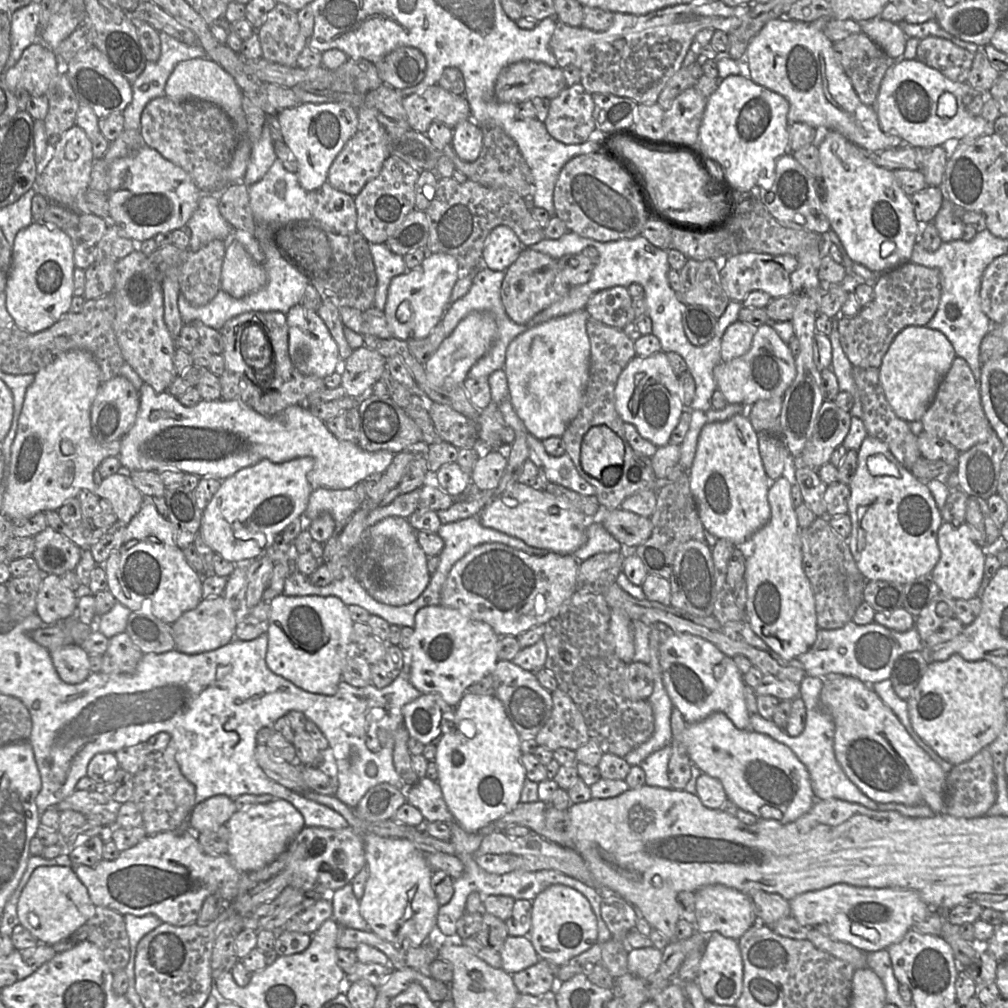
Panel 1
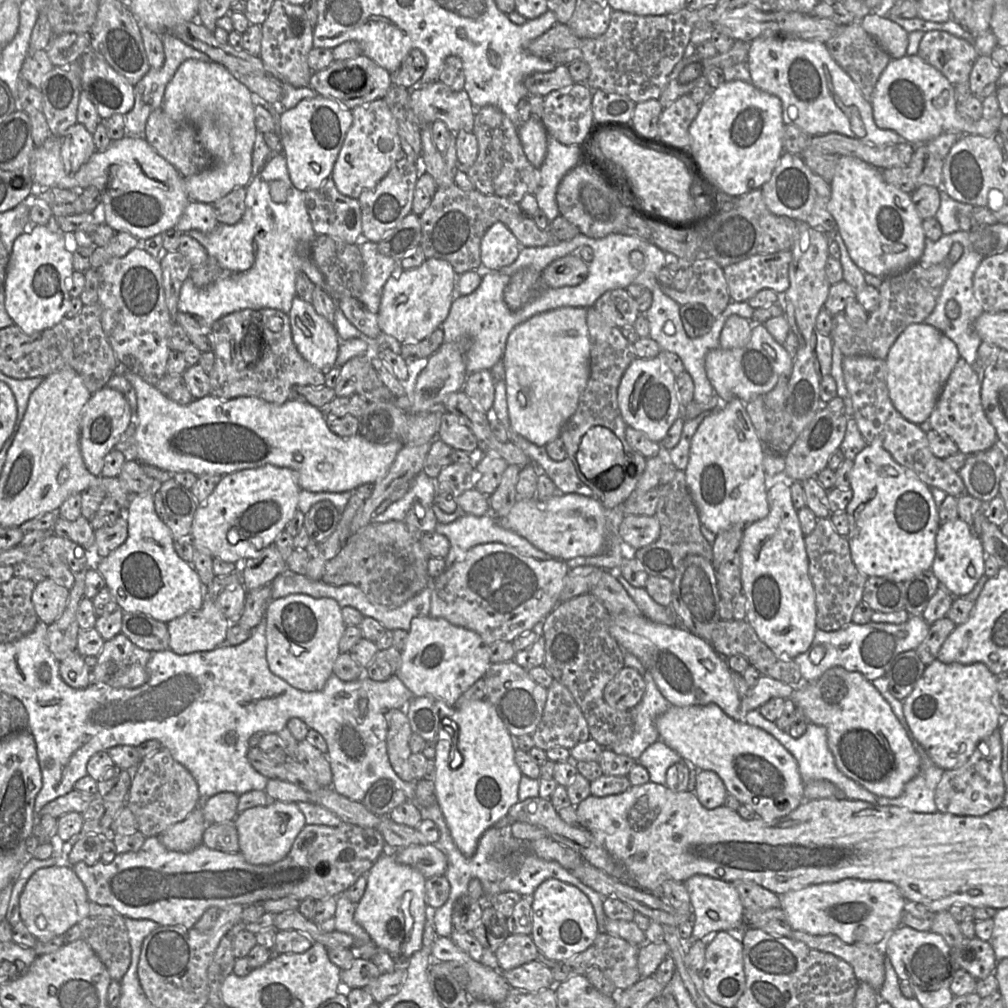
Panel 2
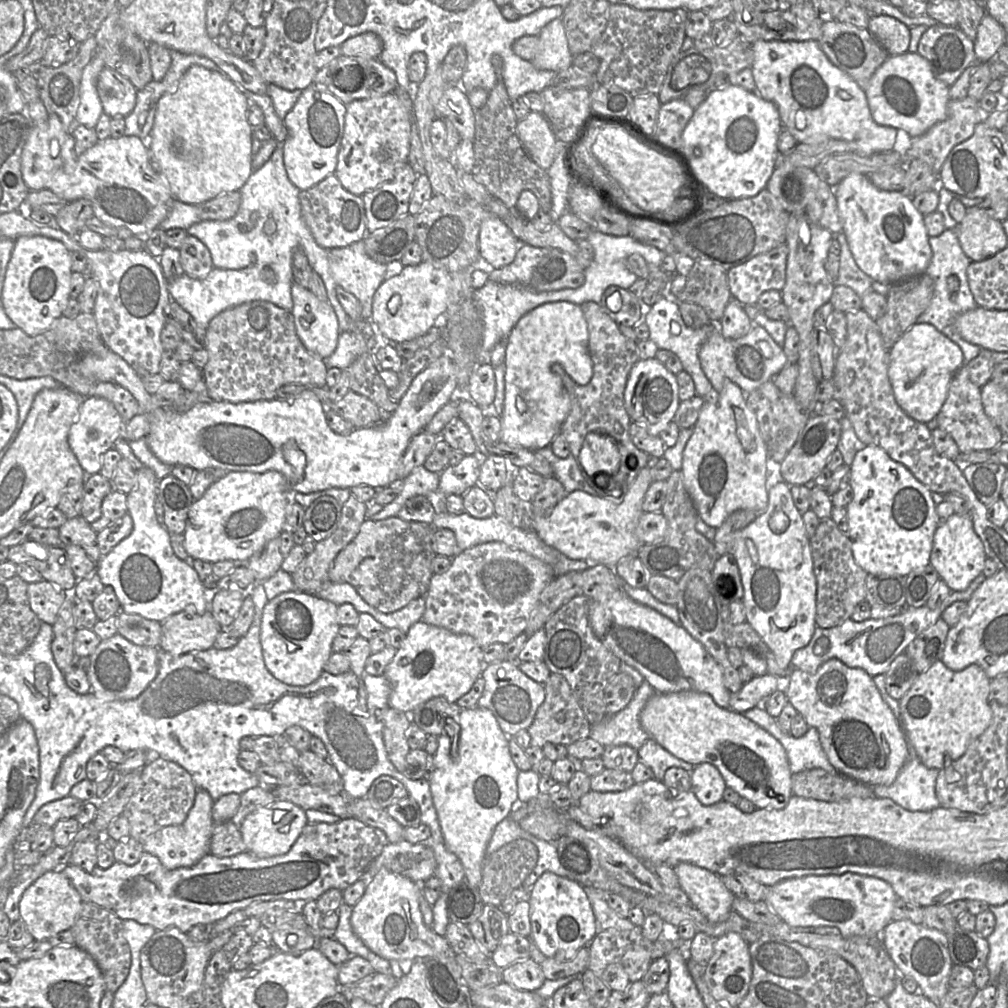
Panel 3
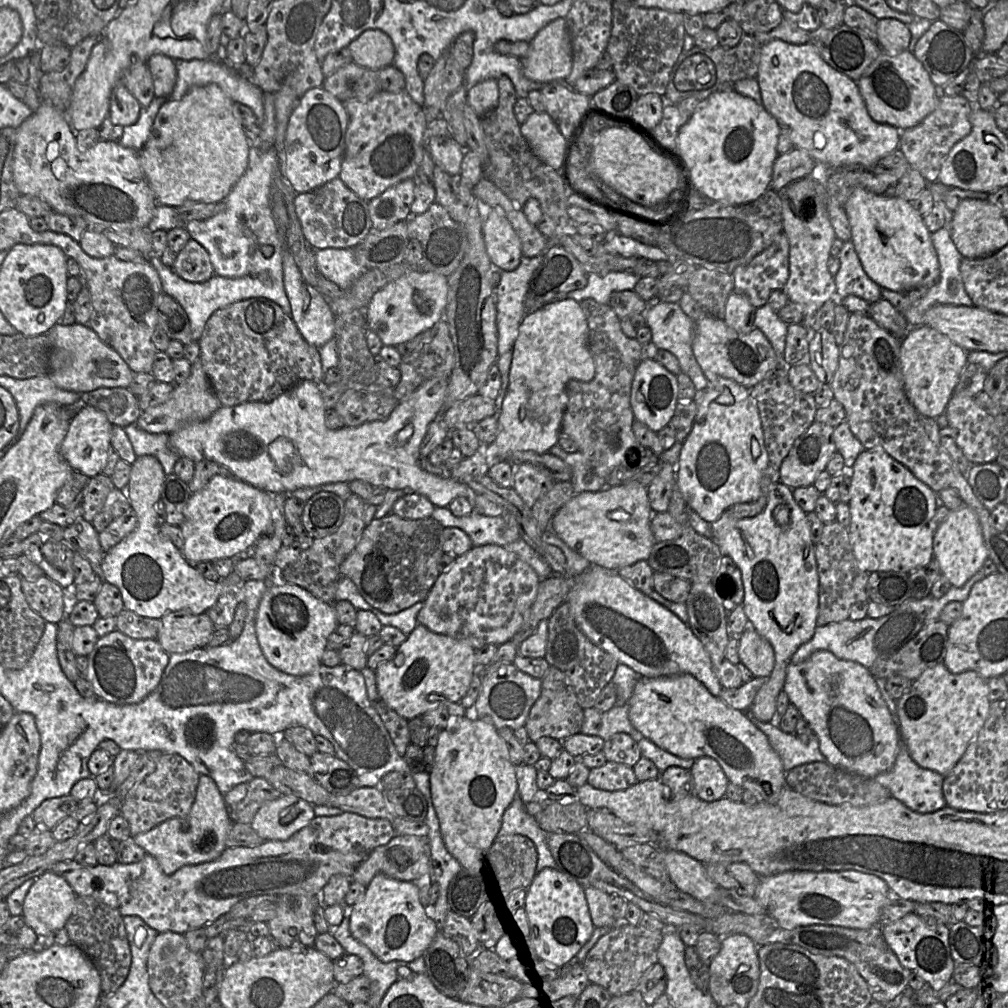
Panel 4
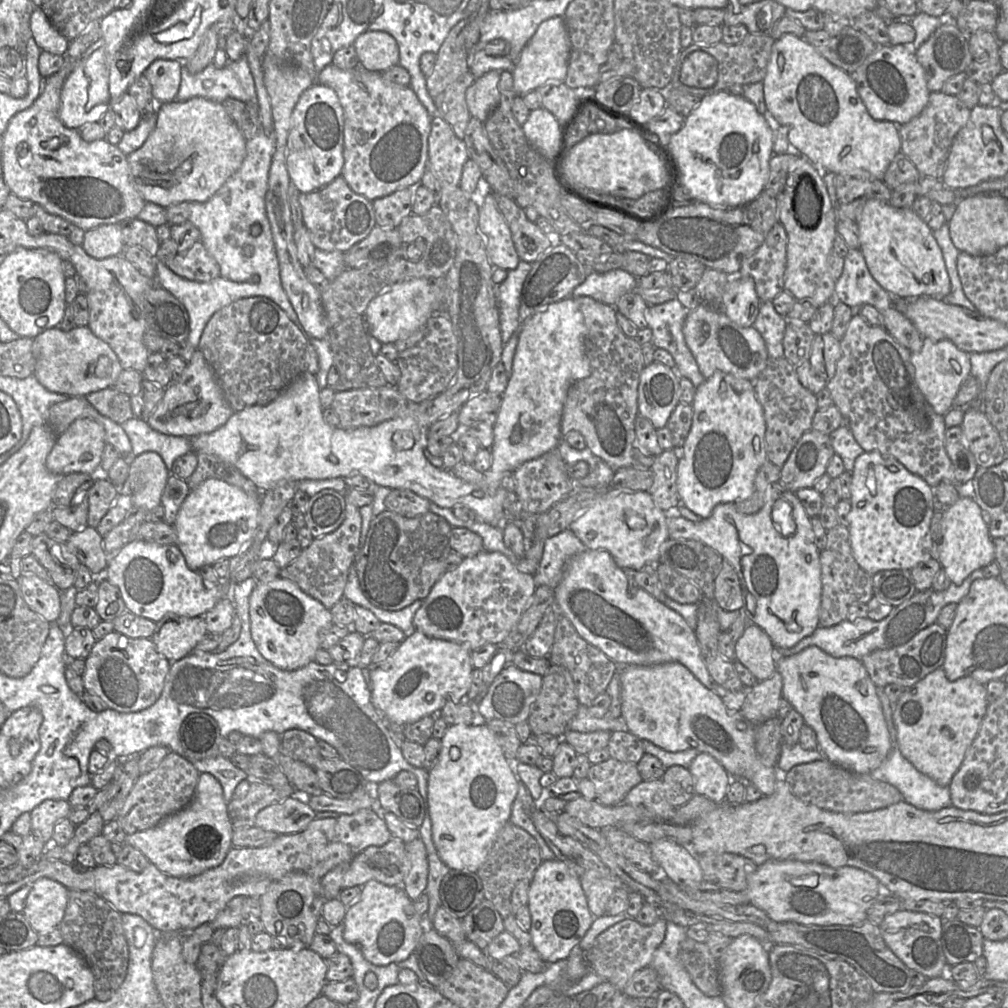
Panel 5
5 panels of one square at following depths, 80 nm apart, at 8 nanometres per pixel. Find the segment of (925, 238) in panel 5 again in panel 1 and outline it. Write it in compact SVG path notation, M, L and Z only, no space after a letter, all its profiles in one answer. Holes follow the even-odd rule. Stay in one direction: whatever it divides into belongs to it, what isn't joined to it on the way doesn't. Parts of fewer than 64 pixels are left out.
M835 130L820 131L818 150L822 167L822 176L819 181L823 189L823 211L829 219L831 229L838 235L851 260L864 265L876 273L882 274L910 262L913 247L919 238L919 224L915 217L913 204L910 200L911 198L906 195L899 186L894 176L894 172L890 169L879 167L874 164L862 153L862 149L864 148L850 142L847 138Z

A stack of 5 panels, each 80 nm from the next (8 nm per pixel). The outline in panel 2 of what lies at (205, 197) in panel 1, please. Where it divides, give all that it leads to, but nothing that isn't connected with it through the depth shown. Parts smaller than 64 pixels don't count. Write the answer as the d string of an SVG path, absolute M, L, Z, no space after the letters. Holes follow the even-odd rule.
M190 201L173 229L182 233L190 230L210 233L218 224L212 204Z

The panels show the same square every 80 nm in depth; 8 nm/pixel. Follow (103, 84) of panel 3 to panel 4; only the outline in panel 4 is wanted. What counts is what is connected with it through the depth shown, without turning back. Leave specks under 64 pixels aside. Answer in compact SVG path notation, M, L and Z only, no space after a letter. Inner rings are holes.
M122 82L113 88L109 107L109 118L113 125L125 127L134 124L139 118L141 107Z

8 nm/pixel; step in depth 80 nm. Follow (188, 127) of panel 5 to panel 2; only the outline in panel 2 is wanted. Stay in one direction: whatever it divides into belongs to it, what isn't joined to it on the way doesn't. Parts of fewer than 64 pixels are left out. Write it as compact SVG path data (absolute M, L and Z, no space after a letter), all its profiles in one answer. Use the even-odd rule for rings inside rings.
M186 60L167 84L162 109L173 120L188 121L197 127L199 140L212 160L206 169L183 178L190 201L213 204L251 181L257 97L224 66L213 61Z

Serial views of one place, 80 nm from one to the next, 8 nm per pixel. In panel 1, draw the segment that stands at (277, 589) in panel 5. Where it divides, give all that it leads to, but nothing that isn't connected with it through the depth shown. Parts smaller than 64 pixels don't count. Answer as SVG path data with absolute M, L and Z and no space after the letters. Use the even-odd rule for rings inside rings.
M276 596L268 618L267 667L299 688L321 695L334 695L342 681L342 671L351 653L358 653L352 642L353 625L348 607L335 596Z

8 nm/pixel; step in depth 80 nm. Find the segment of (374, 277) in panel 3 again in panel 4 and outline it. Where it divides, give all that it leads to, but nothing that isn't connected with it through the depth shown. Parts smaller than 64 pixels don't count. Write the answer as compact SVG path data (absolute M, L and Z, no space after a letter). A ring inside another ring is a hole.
M353 248L315 250L314 257L318 272L341 290L348 289L368 270L356 262Z

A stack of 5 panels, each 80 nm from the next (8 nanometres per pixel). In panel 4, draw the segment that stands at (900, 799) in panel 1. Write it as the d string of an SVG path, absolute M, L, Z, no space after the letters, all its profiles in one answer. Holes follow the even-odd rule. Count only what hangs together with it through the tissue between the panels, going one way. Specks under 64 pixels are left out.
M818 650L802 663L788 665L783 691L817 736L819 749L830 765L871 779L894 765L899 753L899 729L868 668L839 659L829 651Z

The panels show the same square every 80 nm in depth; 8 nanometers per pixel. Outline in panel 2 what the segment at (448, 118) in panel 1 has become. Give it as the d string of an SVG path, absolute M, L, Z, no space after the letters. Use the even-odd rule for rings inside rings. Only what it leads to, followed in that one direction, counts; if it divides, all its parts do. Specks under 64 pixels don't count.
M438 79L412 90L409 104L420 127L442 121L452 133L473 132L474 108L464 89L454 91Z

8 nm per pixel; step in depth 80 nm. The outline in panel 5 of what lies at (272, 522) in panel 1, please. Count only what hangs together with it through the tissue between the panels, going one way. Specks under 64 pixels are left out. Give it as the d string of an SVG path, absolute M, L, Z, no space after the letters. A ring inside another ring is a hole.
M206 479L191 489L173 524L177 535L176 545L188 567L197 571L204 565L213 565L221 559L230 559L239 554L257 528L259 510L259 499L220 479Z

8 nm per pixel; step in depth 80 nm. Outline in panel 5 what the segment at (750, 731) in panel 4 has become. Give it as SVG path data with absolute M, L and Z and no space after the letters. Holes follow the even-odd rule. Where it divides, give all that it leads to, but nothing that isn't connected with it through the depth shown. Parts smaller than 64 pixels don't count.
M669 662L664 664L657 664L652 666L619 666L622 667L620 671L621 680L621 718L624 720L628 731L638 737L641 740L648 740L654 745L668 751L668 752L680 752L689 749L696 749L700 753L708 753L718 760L725 770L733 779L741 779L746 783L752 783L755 785L763 796L770 796L775 790L776 783L776 771L775 767L766 767L761 764L756 753L755 741L754 741L754 724L748 721L742 714L741 711L731 710L726 707L722 699L712 690L705 687L693 673L684 665L679 662Z

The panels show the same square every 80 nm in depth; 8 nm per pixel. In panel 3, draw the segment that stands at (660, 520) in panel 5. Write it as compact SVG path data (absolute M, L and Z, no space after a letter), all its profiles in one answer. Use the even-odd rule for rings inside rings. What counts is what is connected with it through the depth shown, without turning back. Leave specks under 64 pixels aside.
M643 467L619 503L576 490L568 493L548 516L534 516L534 531L548 546L573 560L591 560L605 566L616 566L627 556L637 556L642 546L636 536L645 493L651 483L650 468Z

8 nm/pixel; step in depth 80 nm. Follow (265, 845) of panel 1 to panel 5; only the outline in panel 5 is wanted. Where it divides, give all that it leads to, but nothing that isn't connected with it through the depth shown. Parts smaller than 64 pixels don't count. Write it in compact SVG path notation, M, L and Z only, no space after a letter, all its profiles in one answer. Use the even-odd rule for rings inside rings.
M288 797L259 811L255 826L278 835L292 834L303 831L315 816L306 797Z

